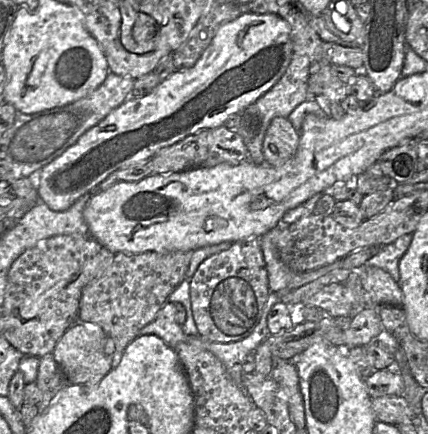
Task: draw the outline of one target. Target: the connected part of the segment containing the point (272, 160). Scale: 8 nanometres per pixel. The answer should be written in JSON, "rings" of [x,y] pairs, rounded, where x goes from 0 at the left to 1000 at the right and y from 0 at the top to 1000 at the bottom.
{"rings":[[[638,272],[614,325],[617,373],[636,382],[661,380],[689,357],[699,318],[699,304],[673,272]]]}

